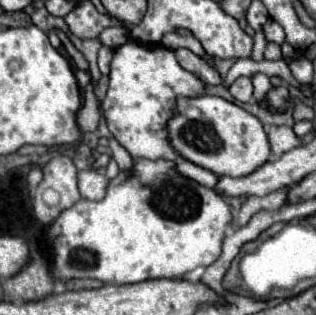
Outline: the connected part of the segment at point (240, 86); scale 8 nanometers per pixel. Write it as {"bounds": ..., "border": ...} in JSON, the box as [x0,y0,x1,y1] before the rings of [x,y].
{"bounds":[228,77,252,101],"border":[[[238,77],[228,91],[232,91],[232,97],[236,101],[252,101],[252,81],[250,77]]]}

